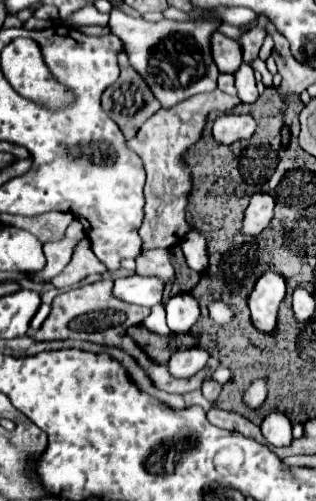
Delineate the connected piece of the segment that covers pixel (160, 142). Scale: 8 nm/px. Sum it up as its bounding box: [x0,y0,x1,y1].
[128,89,240,283]

